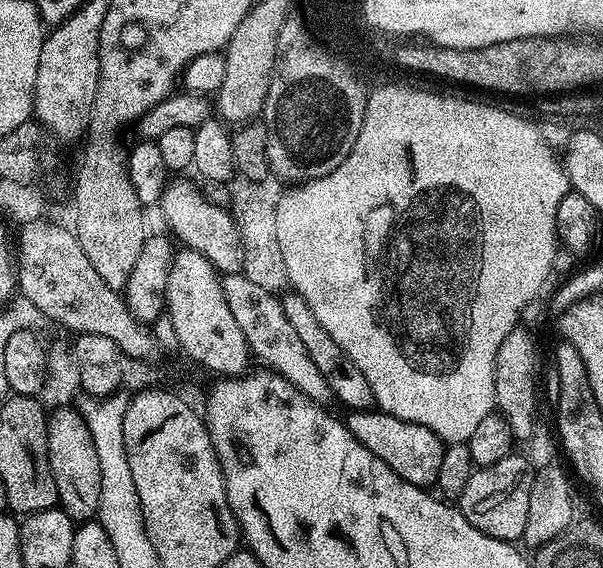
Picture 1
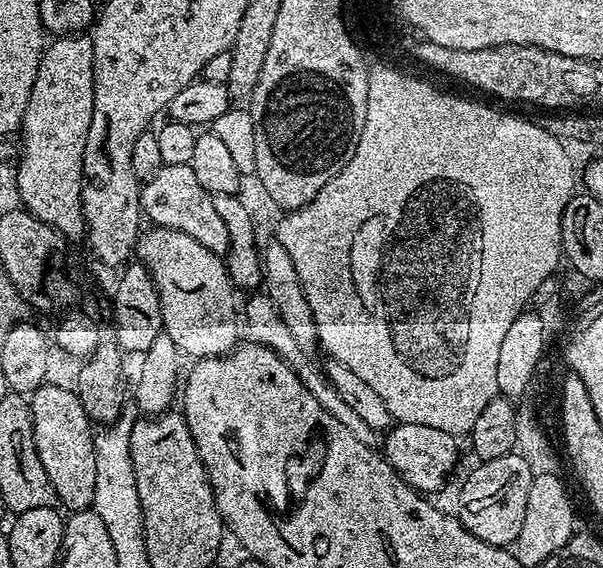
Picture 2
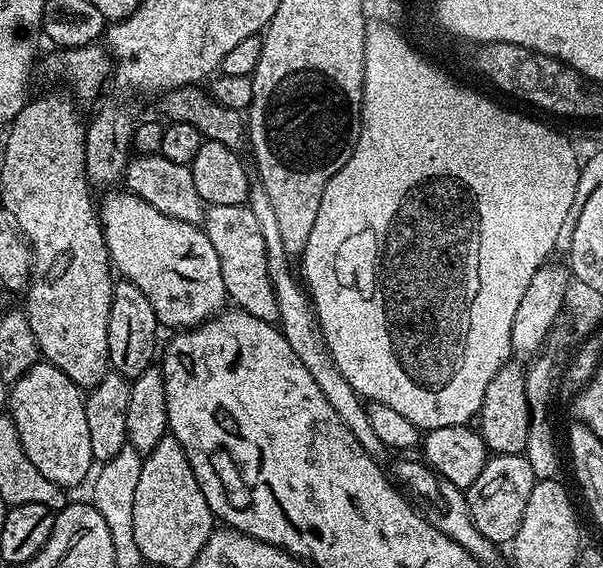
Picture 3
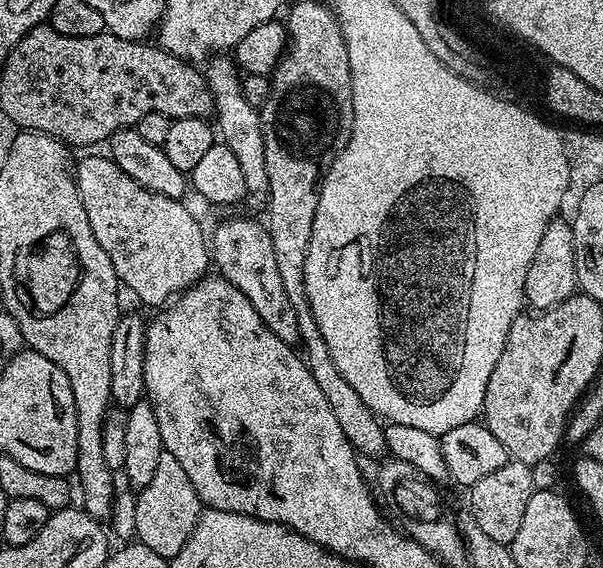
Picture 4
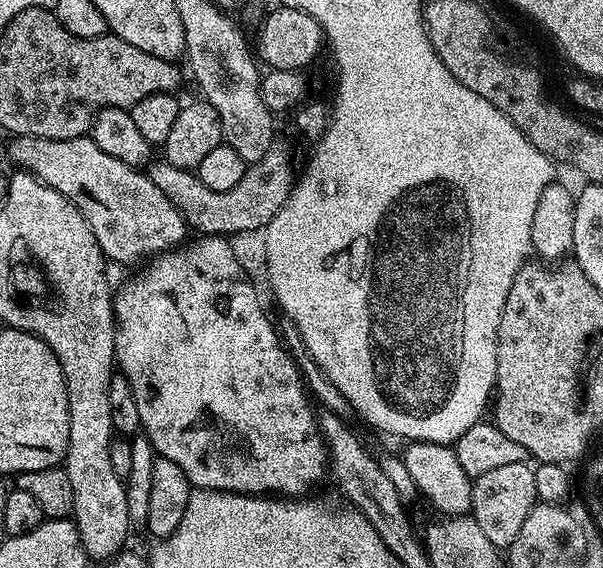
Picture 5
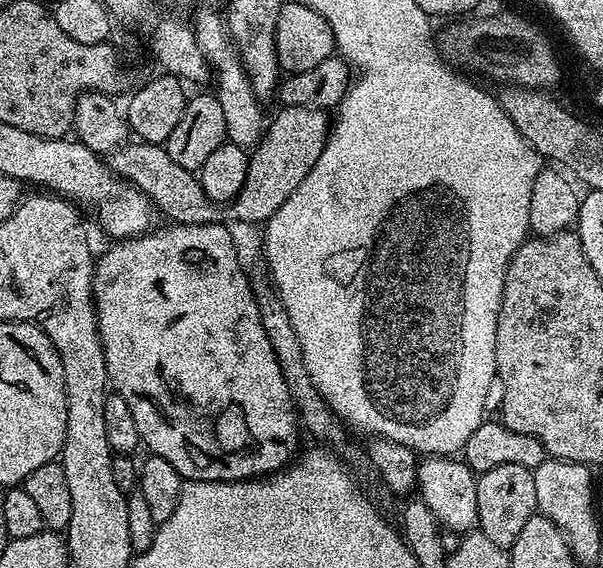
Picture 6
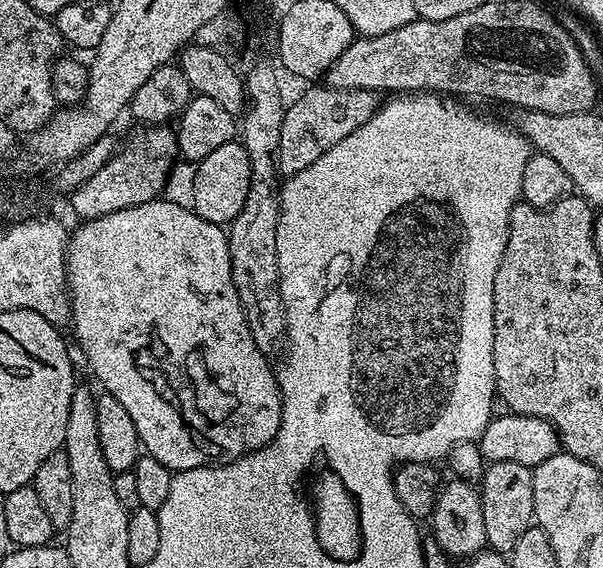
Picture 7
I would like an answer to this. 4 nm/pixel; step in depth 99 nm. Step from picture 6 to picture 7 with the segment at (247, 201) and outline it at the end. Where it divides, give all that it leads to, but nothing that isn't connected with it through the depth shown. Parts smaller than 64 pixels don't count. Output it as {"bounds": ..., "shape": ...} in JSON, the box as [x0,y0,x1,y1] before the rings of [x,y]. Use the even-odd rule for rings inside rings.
{"bounds":[275,86,382,177],"shape":[[[309,86],[298,102],[287,105],[284,109],[281,141],[275,160],[281,177],[298,174],[306,170],[306,166],[318,162],[318,158],[322,158],[326,150],[338,146],[342,138],[348,138],[359,126],[365,125],[375,114],[382,100],[381,93],[370,90],[316,87],[320,86]]]}

